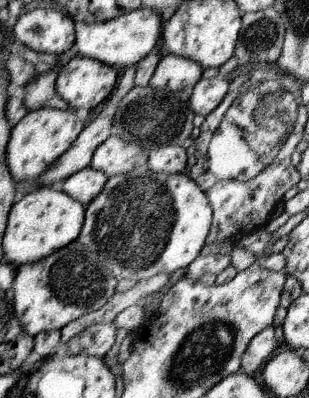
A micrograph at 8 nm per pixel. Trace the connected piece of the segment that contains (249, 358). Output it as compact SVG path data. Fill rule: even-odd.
M272 325L259 332L250 340L248 348L244 351L239 371L248 376L254 376L256 372L260 372L266 362L272 358L278 343L274 337Z

